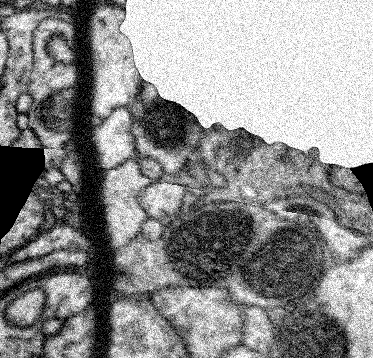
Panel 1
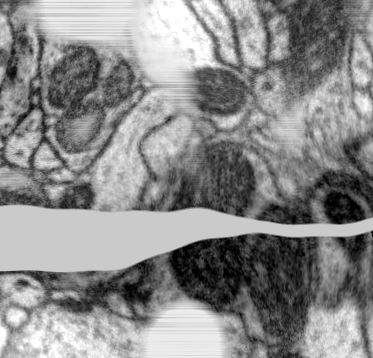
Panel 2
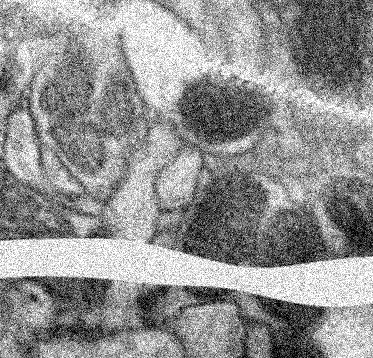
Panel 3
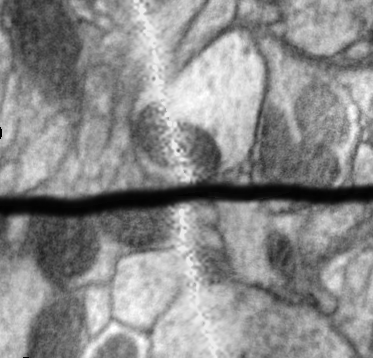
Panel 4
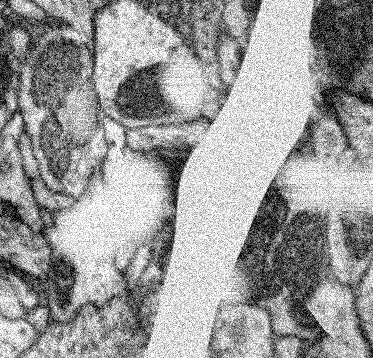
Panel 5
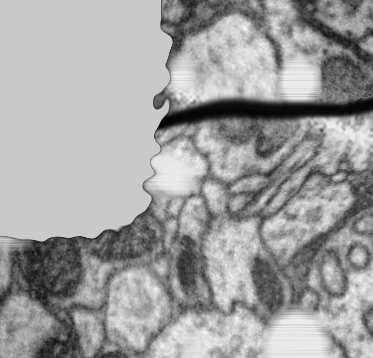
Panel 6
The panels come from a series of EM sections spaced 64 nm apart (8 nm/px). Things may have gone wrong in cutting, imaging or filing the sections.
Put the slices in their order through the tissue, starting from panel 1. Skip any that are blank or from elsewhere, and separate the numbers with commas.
1, 2, 3, 4, 5, 6

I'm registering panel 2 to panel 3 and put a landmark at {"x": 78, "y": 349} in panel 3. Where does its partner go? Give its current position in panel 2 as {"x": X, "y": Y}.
{"x": 68, "y": 321}

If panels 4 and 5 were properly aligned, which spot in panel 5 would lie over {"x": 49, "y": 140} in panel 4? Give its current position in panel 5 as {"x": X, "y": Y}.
{"x": 372, "y": 137}

